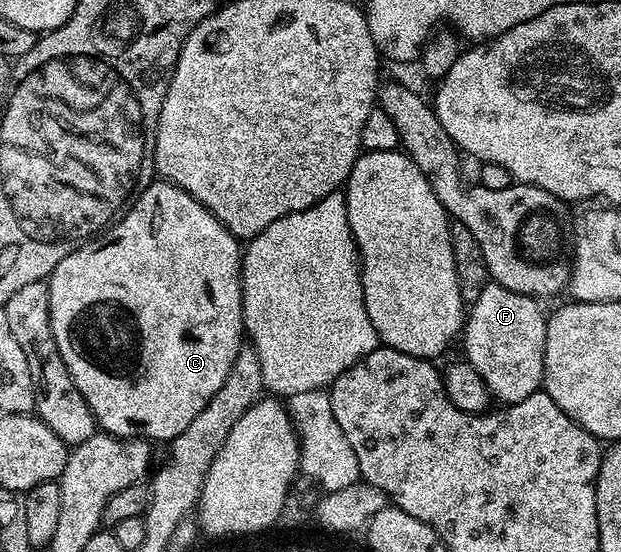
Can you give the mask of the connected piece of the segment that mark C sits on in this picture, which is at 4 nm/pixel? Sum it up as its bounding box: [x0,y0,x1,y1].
[48,181,244,441]

